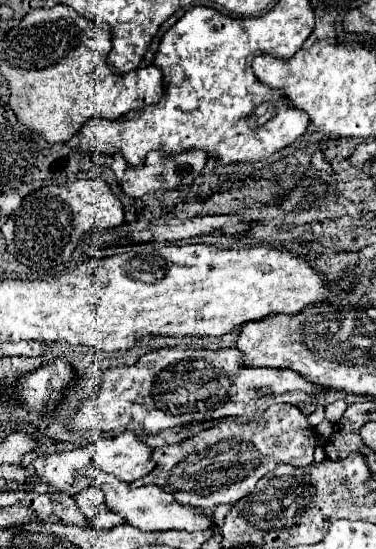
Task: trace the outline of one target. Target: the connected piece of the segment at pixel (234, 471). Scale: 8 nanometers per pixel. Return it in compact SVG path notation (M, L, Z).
M272 405L250 421L222 421L216 427L202 431L178 445L154 449L152 457L156 467L140 483L154 483L160 489L166 489L166 493L170 493L182 505L198 505L202 509L220 503L232 505L244 495L252 493L256 481L270 473L276 463L290 463L294 467L312 464L315 447L316 433L298 407Z

